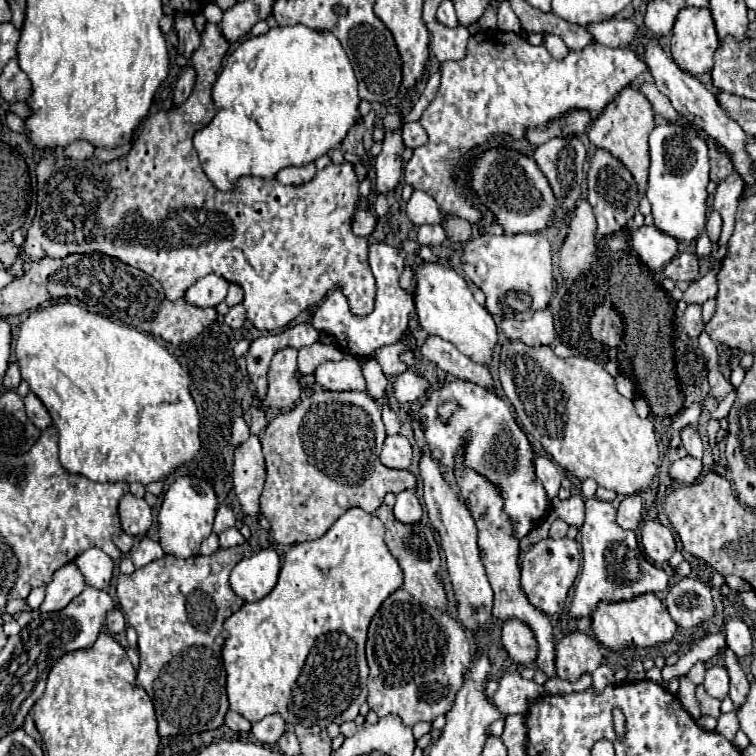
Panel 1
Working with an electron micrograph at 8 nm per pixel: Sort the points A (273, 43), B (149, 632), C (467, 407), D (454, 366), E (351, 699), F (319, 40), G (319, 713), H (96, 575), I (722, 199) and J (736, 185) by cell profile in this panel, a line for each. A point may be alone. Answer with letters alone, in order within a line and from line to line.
A F
B
C
D
E G
H
I J

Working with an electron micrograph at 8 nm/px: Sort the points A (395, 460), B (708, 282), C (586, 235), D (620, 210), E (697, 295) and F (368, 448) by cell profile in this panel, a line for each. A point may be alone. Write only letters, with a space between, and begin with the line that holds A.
A
B E
C
D
F

